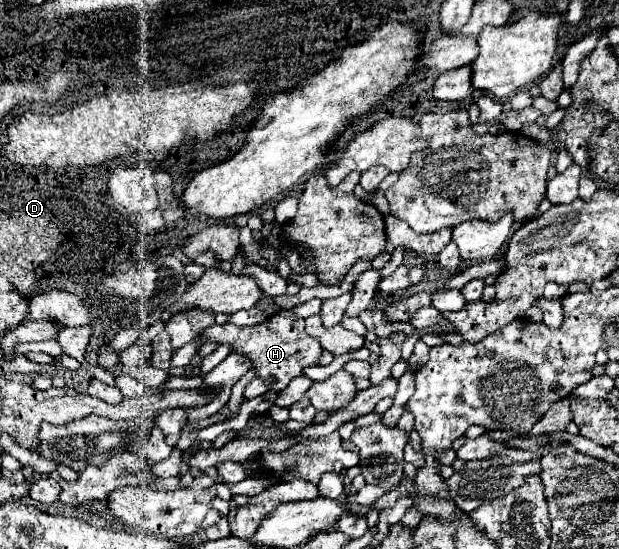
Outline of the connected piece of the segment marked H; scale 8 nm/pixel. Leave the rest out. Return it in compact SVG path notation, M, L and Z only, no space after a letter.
M280 309L270 319L256 323L256 325L248 325L248 327L236 327L236 325L230 325L230 323L212 325L200 337L204 337L206 341L220 343L220 345L230 345L234 353L250 357L252 371L256 373L256 377L262 379L264 385L268 389L274 389L274 391L286 389L286 385L294 377L304 375L304 371L302 371L304 367L318 365L320 355L322 355L320 343L306 335L304 319L296 317L292 311L286 311L286 309Z

